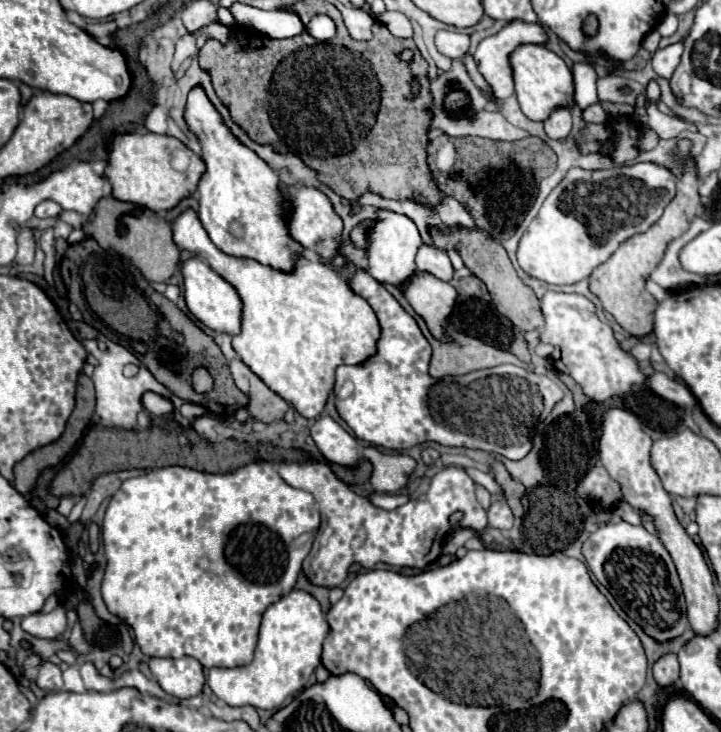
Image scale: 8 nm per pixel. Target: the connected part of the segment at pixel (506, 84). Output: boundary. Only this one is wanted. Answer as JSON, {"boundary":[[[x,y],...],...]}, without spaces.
{"boundary":[[[513,19],[513,23],[507,23],[497,35],[491,35],[483,39],[475,51],[475,61],[481,71],[481,75],[487,79],[487,83],[493,87],[493,93],[497,99],[507,99],[515,93],[513,89],[513,69],[509,67],[509,55],[521,45],[521,43],[533,43],[533,45],[545,45],[547,33],[543,25],[539,23],[521,23],[521,19]]]}

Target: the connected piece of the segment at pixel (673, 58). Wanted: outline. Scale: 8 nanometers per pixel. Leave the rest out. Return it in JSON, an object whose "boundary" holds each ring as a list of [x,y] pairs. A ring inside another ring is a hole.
{"boundary":[[[675,43],[675,45],[669,45],[665,49],[659,49],[655,55],[653,55],[653,67],[655,67],[655,73],[665,77],[665,79],[671,79],[675,67],[679,65],[681,61],[681,53],[683,53],[683,43]]]}

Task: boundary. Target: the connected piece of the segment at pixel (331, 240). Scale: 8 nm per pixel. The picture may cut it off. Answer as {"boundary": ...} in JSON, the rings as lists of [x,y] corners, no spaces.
{"boundary":[[[283,185],[283,189],[287,191],[287,197],[293,205],[293,211],[291,211],[291,219],[289,219],[289,227],[291,227],[291,235],[305,247],[305,249],[311,249],[311,251],[317,251],[321,253],[323,257],[327,259],[333,259],[335,265],[341,265],[343,259],[337,253],[337,247],[341,245],[341,229],[343,229],[343,223],[341,219],[335,215],[329,199],[315,191],[315,189],[309,189],[309,187],[297,187],[297,185]]]}

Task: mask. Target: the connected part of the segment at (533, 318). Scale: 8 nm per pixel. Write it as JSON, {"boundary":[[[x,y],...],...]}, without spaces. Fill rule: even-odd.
{"boundary":[[[449,229],[447,235],[433,233],[431,239],[441,249],[451,249],[451,247],[459,249],[459,255],[461,255],[463,263],[471,269],[471,273],[475,277],[479,277],[487,285],[497,311],[501,315],[505,315],[515,327],[519,327],[521,331],[535,331],[535,329],[541,329],[545,325],[537,295],[533,293],[531,287],[527,287],[519,279],[519,275],[517,275],[509,255],[507,255],[507,251],[497,241],[493,241],[485,231],[457,231],[457,229]]]}

